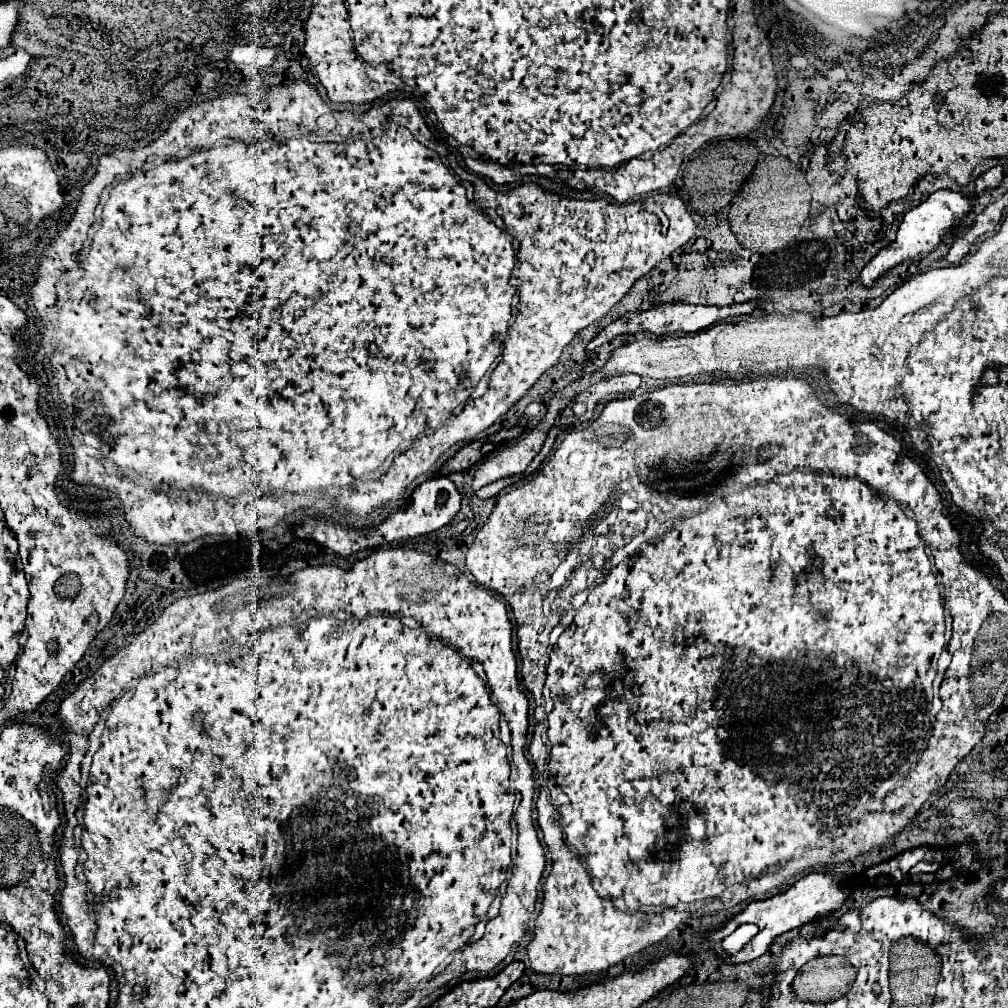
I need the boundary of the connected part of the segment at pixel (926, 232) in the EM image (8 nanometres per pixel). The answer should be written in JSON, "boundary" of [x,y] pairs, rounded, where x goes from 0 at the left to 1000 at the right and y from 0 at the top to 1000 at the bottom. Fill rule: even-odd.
{"boundary":[[[932,188],[928,191],[922,193],[920,199],[916,199],[914,203],[910,203],[906,209],[902,209],[898,215],[896,215],[896,221],[892,223],[892,229],[890,229],[890,239],[884,241],[882,245],[874,247],[870,251],[870,255],[866,255],[858,267],[854,269],[854,277],[856,277],[856,283],[858,285],[864,285],[880,267],[892,263],[896,257],[902,257],[902,255],[910,255],[910,253],[918,253],[918,251],[924,251],[938,229],[941,229],[943,221],[949,217],[949,213],[957,213],[965,203],[965,197],[957,197],[957,193],[953,191],[947,191],[947,189],[941,189],[941,188]]]}

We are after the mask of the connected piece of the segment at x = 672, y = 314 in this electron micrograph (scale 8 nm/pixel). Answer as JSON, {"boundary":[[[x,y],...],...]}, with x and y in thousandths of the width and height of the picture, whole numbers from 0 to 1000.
{"boundary":[[[741,299],[735,303],[721,303],[721,305],[703,305],[703,303],[680,303],[680,301],[662,301],[662,303],[654,303],[642,309],[632,309],[632,311],[622,311],[616,316],[608,318],[606,322],[602,322],[598,328],[592,330],[592,334],[586,336],[586,340],[582,342],[582,348],[588,348],[590,344],[604,340],[608,334],[612,332],[624,332],[624,330],[650,330],[650,332],[658,332],[658,330],[668,330],[668,328],[693,328],[697,324],[707,322],[709,318],[715,318],[719,314],[727,314],[727,313],[739,313],[745,311],[751,305],[751,299]]]}

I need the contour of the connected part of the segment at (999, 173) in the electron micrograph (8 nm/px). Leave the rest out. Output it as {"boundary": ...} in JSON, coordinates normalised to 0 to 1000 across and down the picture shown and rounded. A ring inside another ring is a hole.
{"boundary":[[[985,166],[983,170],[975,172],[969,178],[969,186],[967,186],[967,193],[973,193],[979,186],[989,186],[995,180],[995,168],[993,166]]]}

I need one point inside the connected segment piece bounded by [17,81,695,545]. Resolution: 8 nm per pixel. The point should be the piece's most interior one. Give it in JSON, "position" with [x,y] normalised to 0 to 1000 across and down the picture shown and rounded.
{"position":[244,284]}

